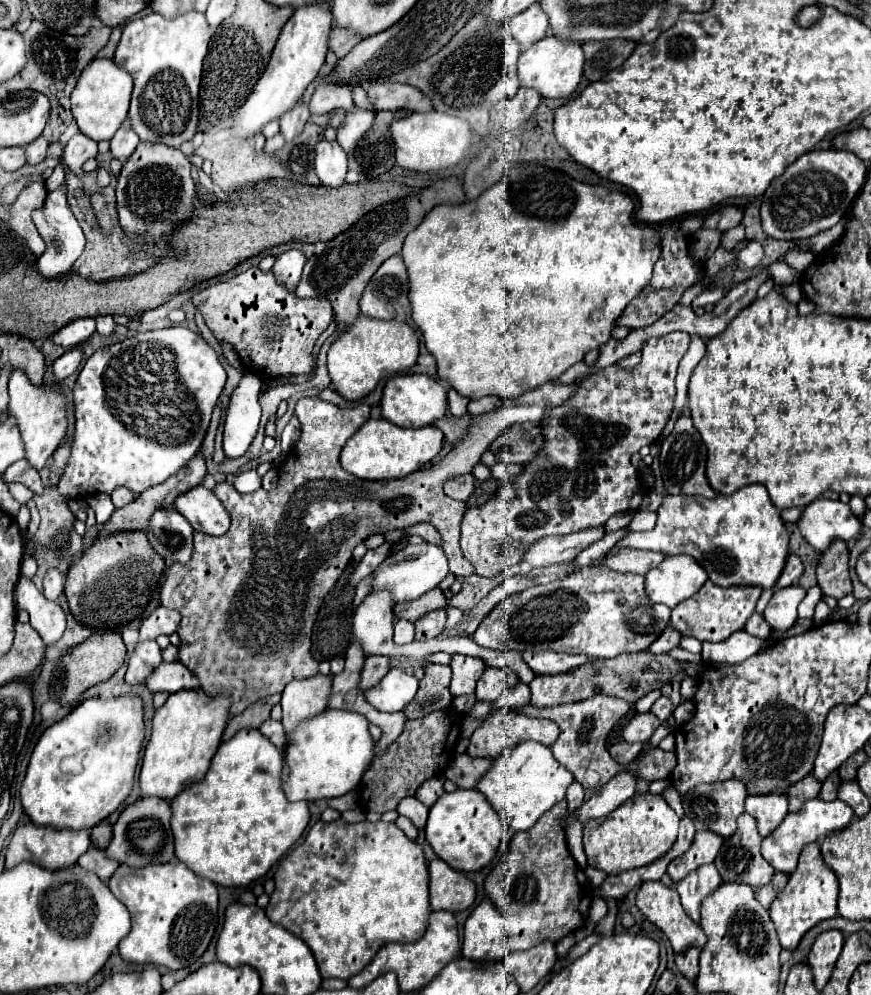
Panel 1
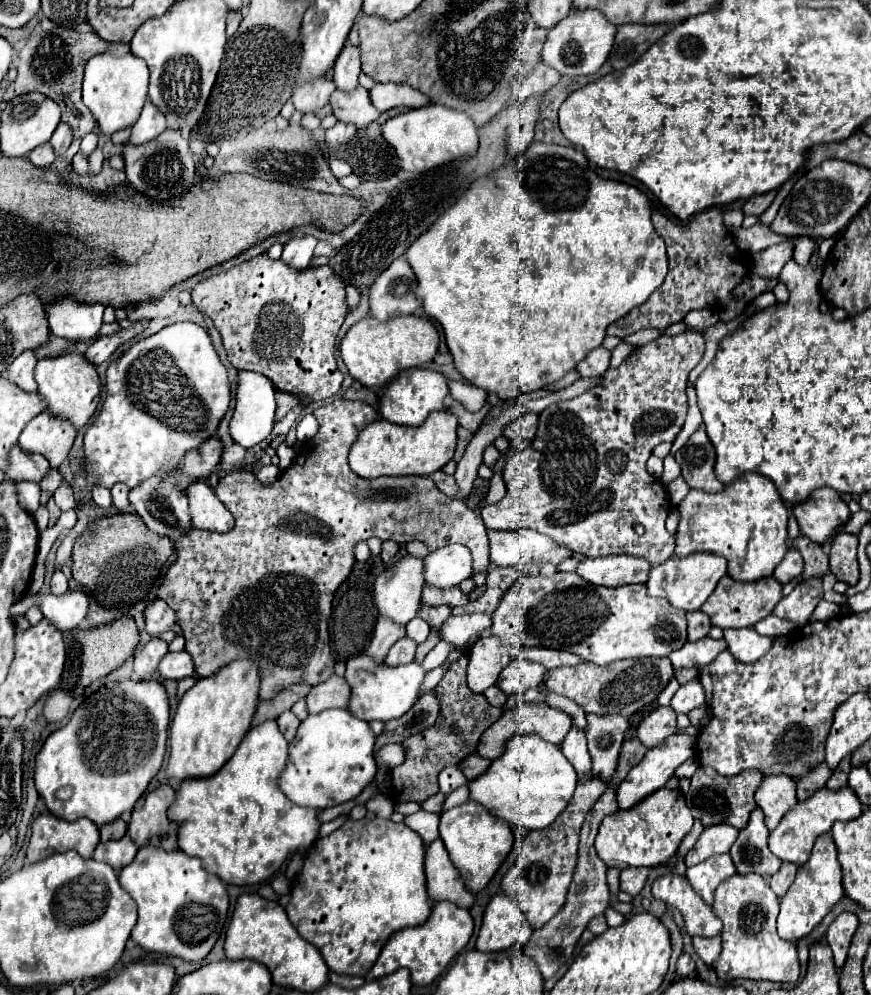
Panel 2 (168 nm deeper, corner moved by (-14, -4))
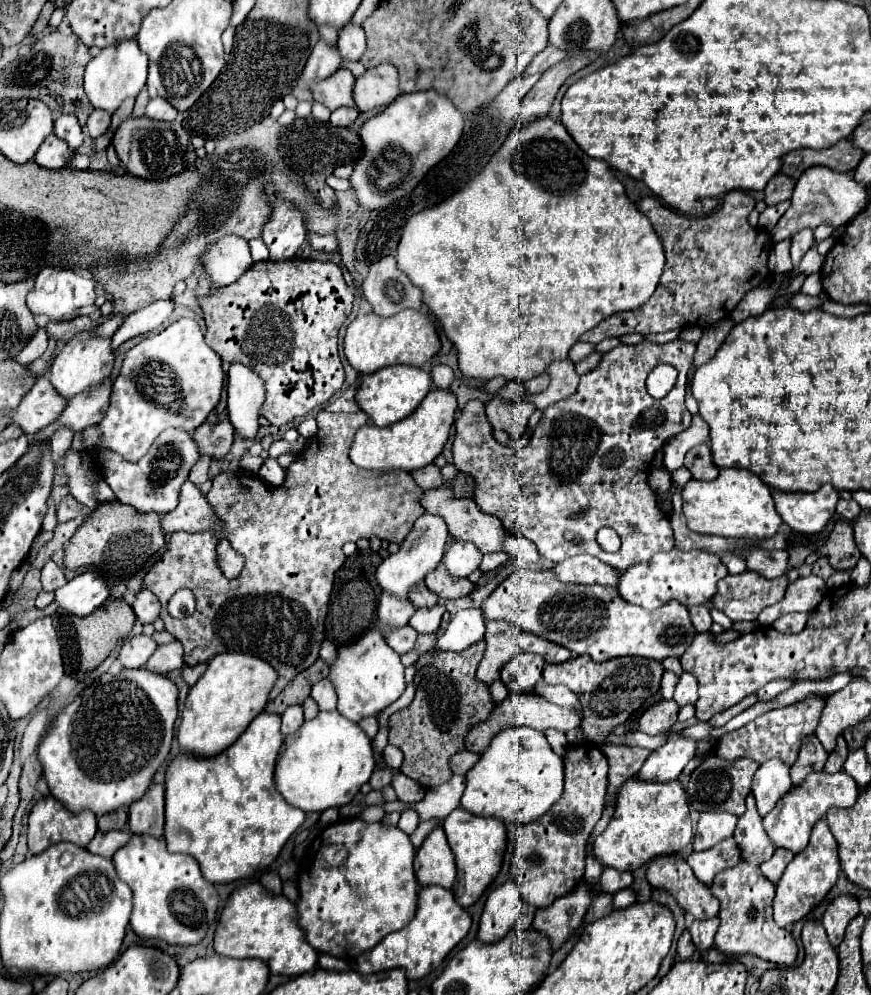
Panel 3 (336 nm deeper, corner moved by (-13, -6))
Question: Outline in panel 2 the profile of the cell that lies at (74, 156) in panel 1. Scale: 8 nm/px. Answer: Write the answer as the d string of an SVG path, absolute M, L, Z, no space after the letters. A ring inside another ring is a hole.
M88 133L88 135L84 135L84 139L82 139L82 145L80 145L80 151L84 153L84 155L90 155L94 149L96 149L96 145L98 145L98 133Z

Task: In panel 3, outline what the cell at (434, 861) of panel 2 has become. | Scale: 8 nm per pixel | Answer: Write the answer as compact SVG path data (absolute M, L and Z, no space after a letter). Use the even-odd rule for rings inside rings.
M441 827L433 829L431 835L423 841L423 845L417 849L415 875L421 887L439 885L443 889L453 889L457 869Z

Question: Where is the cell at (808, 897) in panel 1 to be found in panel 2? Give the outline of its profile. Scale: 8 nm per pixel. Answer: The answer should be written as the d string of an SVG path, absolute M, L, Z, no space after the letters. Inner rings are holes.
M824 833L816 839L812 855L804 865L798 867L796 879L780 899L780 915L778 915L778 935L788 941L798 941L806 937L822 919L824 915L844 897L842 889L842 867L838 861L838 851L832 839L832 833Z

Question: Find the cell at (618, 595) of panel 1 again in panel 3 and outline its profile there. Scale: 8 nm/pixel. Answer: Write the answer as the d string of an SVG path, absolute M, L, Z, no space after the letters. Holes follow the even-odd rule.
M517 569L483 601L481 609L485 621L507 621L521 631L563 645L575 655L589 655L597 663L625 655L657 661L681 657L695 639L687 607L679 601L647 611L623 601L615 587L563 583L549 569Z

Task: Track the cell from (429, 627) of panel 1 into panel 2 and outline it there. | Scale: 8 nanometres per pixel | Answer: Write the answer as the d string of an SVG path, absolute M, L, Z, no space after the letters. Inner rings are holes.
M420 605L418 615L420 615L422 619L426 619L434 631L438 631L440 625L450 617L450 607L448 607L448 605L438 605L438 607Z

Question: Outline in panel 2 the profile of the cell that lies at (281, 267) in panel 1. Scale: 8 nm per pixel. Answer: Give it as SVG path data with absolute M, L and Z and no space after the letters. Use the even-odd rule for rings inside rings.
M304 235L304 237L294 237L290 239L284 249L282 249L282 261L288 263L292 269L308 269L310 267L310 259L314 257L314 247L316 241L312 235Z

